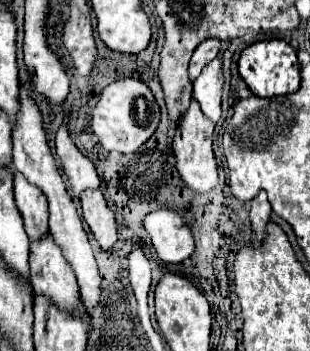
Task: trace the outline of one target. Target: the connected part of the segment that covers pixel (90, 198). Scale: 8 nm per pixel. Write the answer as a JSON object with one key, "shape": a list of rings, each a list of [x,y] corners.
{"shape":[[[100,189],[82,191],[80,203],[82,203],[84,219],[90,227],[90,231],[94,233],[96,241],[100,243],[102,249],[110,249],[118,239],[118,227],[116,227],[116,217],[110,211],[102,191]]]}

